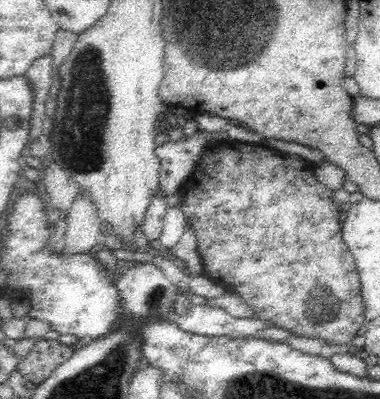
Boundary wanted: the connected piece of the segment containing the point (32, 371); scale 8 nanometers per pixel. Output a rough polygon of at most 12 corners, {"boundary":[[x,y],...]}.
{"boundary":[[36,340],[17,370],[40,383],[63,364],[75,348],[57,340]]}

